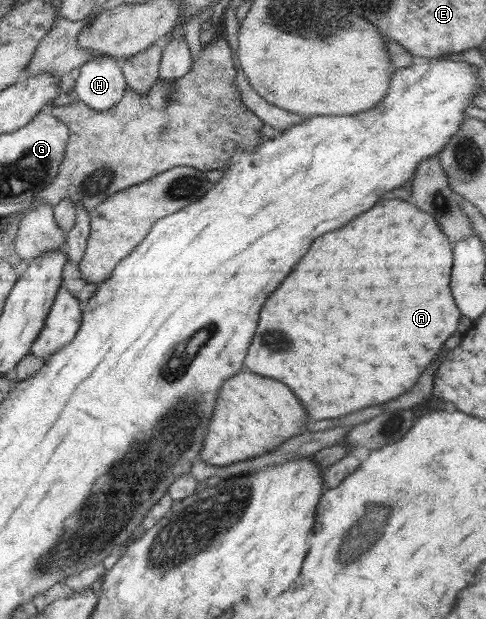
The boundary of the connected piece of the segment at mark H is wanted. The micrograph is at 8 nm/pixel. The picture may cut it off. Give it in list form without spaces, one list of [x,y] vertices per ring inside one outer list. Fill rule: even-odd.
[[[109,55],[92,57],[79,67],[79,76],[70,81],[77,100],[96,111],[114,107],[125,94],[127,83],[120,61]]]

